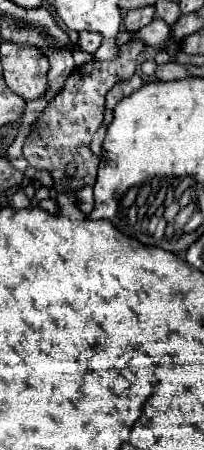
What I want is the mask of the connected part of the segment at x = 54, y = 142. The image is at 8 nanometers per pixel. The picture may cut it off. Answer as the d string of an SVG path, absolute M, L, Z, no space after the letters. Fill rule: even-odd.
M128 41L118 49L118 57L114 61L90 61L86 65L76 67L64 89L50 101L50 105L42 111L38 121L34 123L34 131L23 146L23 156L28 159L30 166L50 171L52 179L56 181L56 189L62 191L64 187L78 191L84 185L94 185L100 157L90 151L92 135L102 125L102 113L104 113L104 97L108 89L112 89L118 81L126 81L136 73L138 55L144 49L142 41ZM76 161L78 171L74 177L66 177L64 165Z

